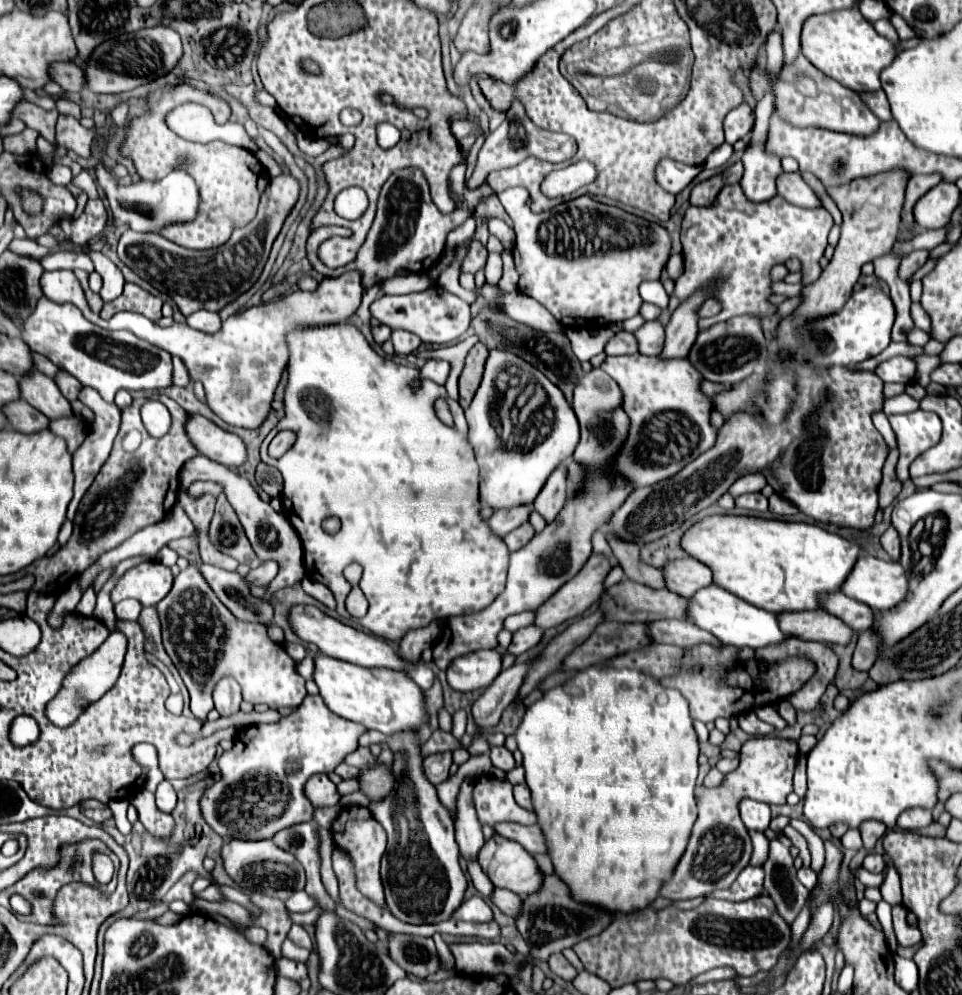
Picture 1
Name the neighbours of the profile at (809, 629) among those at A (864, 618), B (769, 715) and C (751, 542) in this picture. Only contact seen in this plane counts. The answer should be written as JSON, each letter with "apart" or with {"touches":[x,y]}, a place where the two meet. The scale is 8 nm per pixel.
{"A":{"touches":[837,618]},"B":"apart","C":{"touches":[798,610]}}

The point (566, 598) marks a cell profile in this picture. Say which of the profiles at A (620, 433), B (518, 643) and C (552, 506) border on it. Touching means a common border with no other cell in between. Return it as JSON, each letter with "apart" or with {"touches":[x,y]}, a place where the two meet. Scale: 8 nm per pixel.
{"A":{"touches":[566,582]},"B":{"touches":[538,626]},"C":"apart"}

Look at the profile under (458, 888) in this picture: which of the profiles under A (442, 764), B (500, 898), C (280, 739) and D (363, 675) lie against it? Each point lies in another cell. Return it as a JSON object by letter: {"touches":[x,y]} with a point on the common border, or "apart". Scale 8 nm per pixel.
{"A":{"touches":[425,775]},"B":"apart","C":{"touches":[360,737]},"D":{"touches":[392,734]}}

